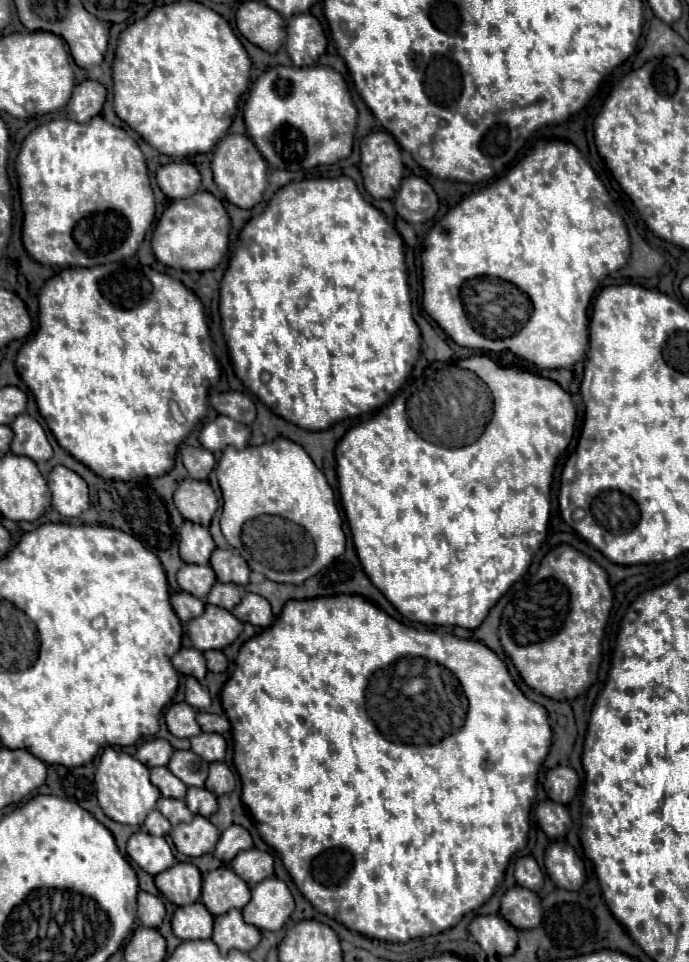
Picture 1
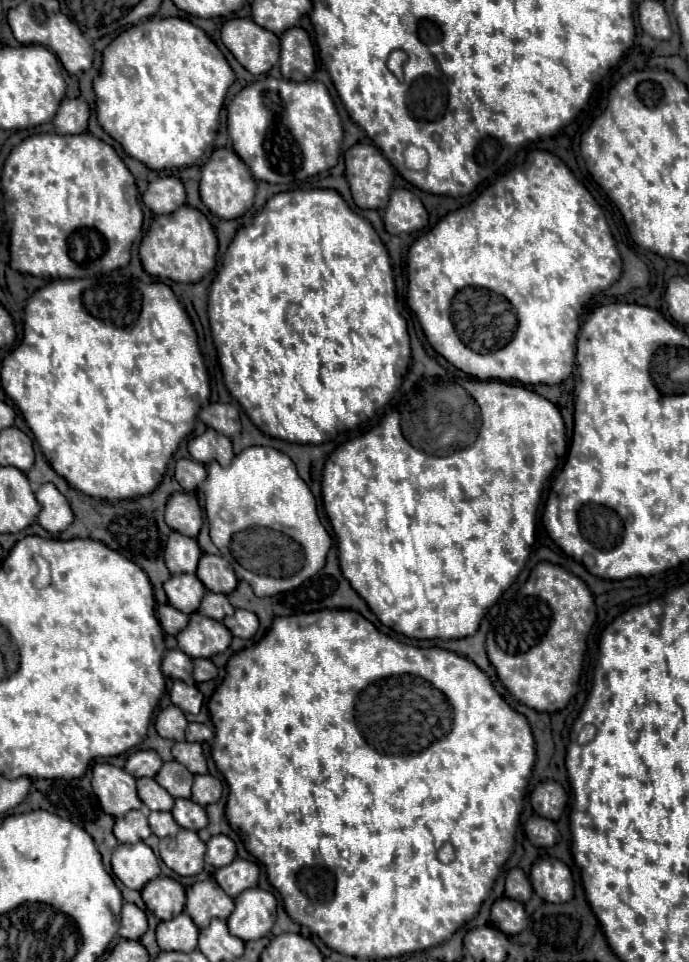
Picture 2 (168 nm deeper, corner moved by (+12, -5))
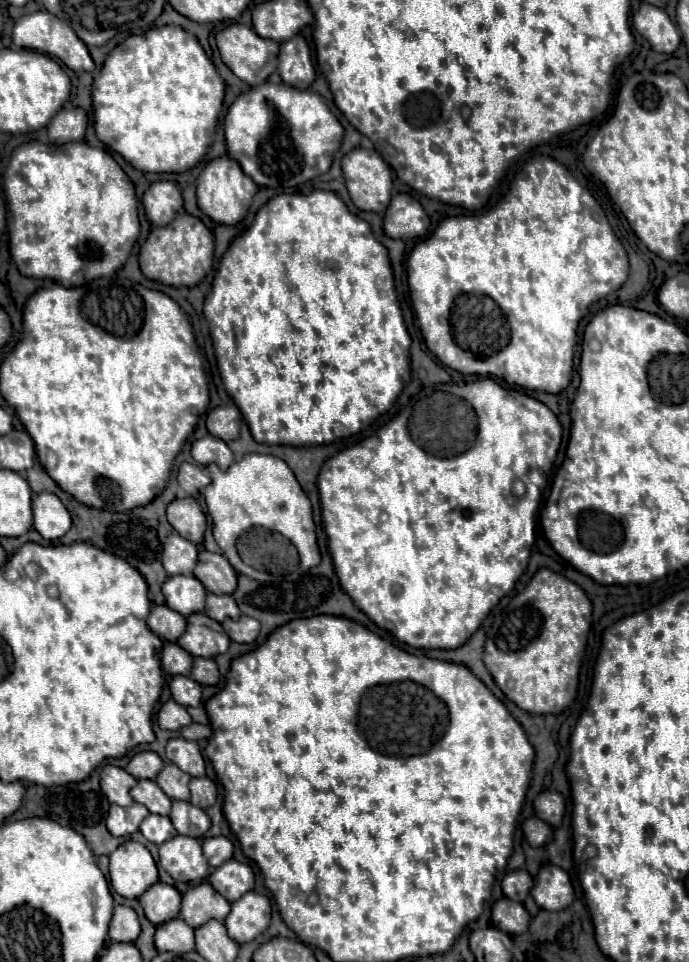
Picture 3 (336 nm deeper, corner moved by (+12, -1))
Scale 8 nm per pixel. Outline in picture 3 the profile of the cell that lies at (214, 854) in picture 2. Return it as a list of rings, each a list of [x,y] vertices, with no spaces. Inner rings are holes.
[[[218,836],[218,838],[204,838],[202,840],[202,850],[204,850],[204,856],[206,856],[208,864],[212,868],[216,868],[222,862],[226,862],[226,860],[232,858],[234,846],[232,846],[232,842],[228,838]]]

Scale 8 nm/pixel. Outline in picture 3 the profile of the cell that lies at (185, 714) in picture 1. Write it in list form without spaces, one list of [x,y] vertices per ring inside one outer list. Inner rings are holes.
[[[174,700],[164,702],[158,712],[158,724],[164,730],[180,730],[182,726],[188,726],[190,722],[192,722],[192,718],[190,718],[188,710]]]

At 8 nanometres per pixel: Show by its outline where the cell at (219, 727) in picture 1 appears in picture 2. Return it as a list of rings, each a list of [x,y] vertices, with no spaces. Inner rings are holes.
[[[190,722],[186,728],[186,740],[188,742],[210,742],[214,738],[214,732],[210,726],[206,724],[198,724],[198,722]]]

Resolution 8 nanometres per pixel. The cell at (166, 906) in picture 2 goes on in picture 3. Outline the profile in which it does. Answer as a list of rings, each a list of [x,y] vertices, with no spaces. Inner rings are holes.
[[[156,882],[138,900],[140,900],[142,908],[144,908],[146,918],[154,926],[164,924],[166,920],[178,918],[178,912],[180,912],[180,892],[174,886],[170,886],[170,884]]]

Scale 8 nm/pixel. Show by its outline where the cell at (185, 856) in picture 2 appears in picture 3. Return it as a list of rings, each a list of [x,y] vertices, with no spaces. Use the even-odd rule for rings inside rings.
[[[174,836],[160,846],[160,866],[176,882],[196,882],[208,876],[208,862],[196,838]]]

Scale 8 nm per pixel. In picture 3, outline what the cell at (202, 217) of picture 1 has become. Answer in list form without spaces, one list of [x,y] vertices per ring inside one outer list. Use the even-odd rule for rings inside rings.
[[[186,212],[178,214],[168,226],[152,228],[148,240],[140,248],[140,270],[146,278],[160,282],[164,286],[196,286],[212,270],[212,252],[214,240],[210,230],[202,224],[200,218]]]

